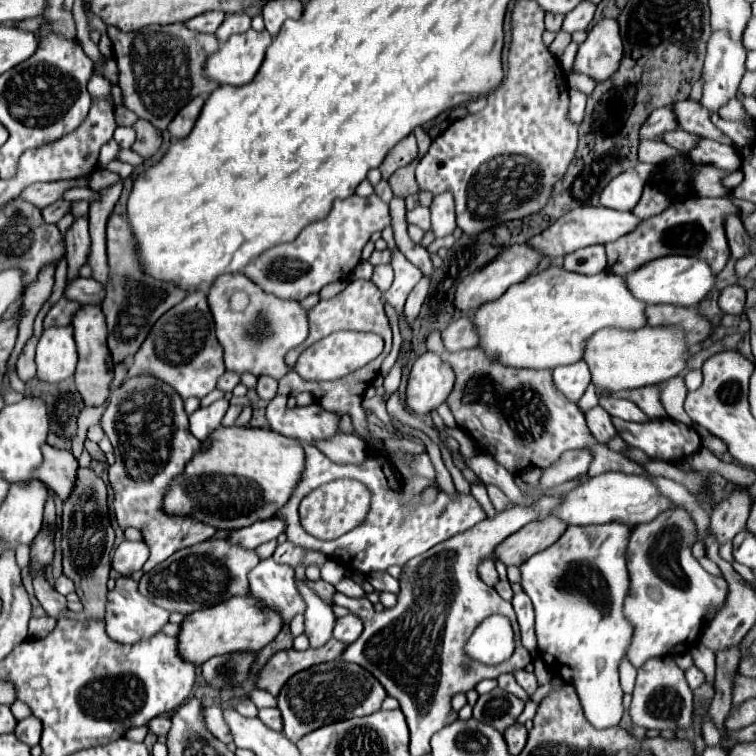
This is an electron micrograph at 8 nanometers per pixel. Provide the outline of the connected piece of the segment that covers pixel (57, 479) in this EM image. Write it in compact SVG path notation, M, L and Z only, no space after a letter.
M42 445L42 465L34 471L36 479L50 485L50 489L66 499L74 487L78 461L66 449L56 449L52 445Z

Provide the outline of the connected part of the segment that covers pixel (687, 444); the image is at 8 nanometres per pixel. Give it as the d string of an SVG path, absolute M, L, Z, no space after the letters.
M612 417L616 433L630 445L636 447L640 451L644 451L652 461L666 461L672 465L678 465L682 461L686 461L688 457L692 457L700 447L702 447L702 439L700 435L694 431L694 427L674 421L670 417L664 419L654 419L654 421L646 421L646 423L632 423L632 421L622 421L620 417Z

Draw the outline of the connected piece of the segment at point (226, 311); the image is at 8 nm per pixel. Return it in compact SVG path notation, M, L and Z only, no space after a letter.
M228 273L218 277L218 281L210 285L208 305L214 315L216 337L224 349L224 365L228 371L248 371L256 377L268 375L280 379L288 371L284 355L308 337L308 311L302 309L298 301L264 293L244 273Z

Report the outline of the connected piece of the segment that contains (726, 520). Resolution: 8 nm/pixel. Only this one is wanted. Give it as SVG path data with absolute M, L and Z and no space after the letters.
M736 487L730 491L718 509L712 511L710 517L710 529L716 535L718 543L734 539L740 531L746 529L746 519L750 513L750 495L744 487Z

